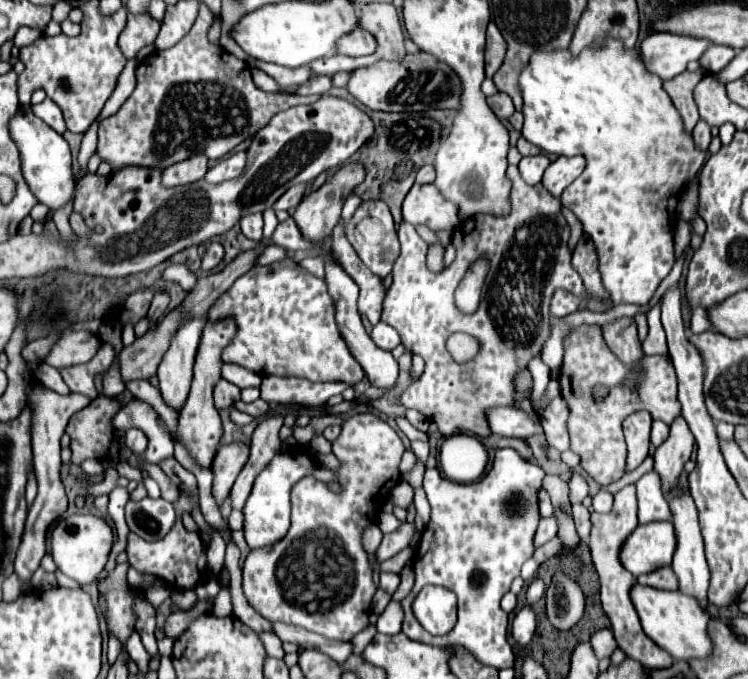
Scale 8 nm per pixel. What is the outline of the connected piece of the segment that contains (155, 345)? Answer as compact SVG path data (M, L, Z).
M180 307L168 313L168 317L158 323L156 331L148 331L142 339L136 339L130 347L120 351L118 365L124 383L136 379L150 381L150 377L156 375L156 369L168 351L168 337L172 337L172 325L176 325L176 317L180 317L178 313Z

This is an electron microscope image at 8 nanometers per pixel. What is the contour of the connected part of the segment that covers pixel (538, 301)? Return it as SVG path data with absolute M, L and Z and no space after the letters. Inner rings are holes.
M510 165L508 171L506 171L506 175L508 175L508 179L512 181L512 191L510 191L510 213L504 215L504 217L478 213L478 215L466 219L464 223L460 223L460 225L456 227L456 231L454 231L454 237L452 237L452 245L456 247L456 259L454 259L454 263L452 263L448 269L444 269L444 273L432 273L432 271L428 271L428 267L426 267L428 243L416 233L416 229L414 229L410 223L406 223L406 221L402 221L400 227L398 227L398 239L400 239L400 243L402 243L402 253L400 253L396 265L394 265L394 271L392 271L394 283L392 283L392 287L390 287L388 293L386 293L384 309L382 309L382 317L380 317L380 319L382 319L384 323L392 325L392 327L400 333L401 343L406 349L412 351L414 354L422 355L424 361L426 361L426 369L424 369L422 377L400 397L400 403L402 403L406 409L416 409L416 411L420 411L426 419L432 419L432 421L436 423L438 431L440 431L444 437L454 435L454 433L462 433L462 431L464 431L464 433L474 433L474 435L478 435L478 437L488 437L488 435L492 435L490 425L488 425L486 411L490 411L490 409L494 409L494 407L510 407L510 405L516 405L518 401L524 399L524 393L520 393L520 391L516 389L516 375L518 375L522 369L526 369L528 363L530 363L534 357L540 357L540 355L542 355L542 347L544 347L544 343L546 343L548 337L550 337L550 299L552 299L552 295L554 295L558 289L568 289L568 293L580 293L582 287L584 287L584 285L582 285L582 279L580 279L580 275L578 275L578 271L572 267L572 249L568 247L568 241L570 241L570 225L566 223L566 219L564 219L564 215L562 215L562 203L560 203L560 199L554 197L542 183L540 183L540 185L524 185L524 181L522 181L522 177L520 177L516 165ZM480 257L486 257L488 263L490 263L490 269L488 269L488 275L486 275L486 281L484 281L484 289L482 289L482 291L484 291L484 297L482 297L480 307L478 307L476 313L464 315L462 311L458 311L458 307L456 307L456 303L454 303L454 291L456 291L458 283L462 281L462 277L468 273L468 269L470 269ZM452 333L470 333L472 337L478 339L480 351L478 351L478 355L476 355L472 361L468 361L468 363L456 363L456 361L450 357L450 353L446 351L446 339L448 339Z

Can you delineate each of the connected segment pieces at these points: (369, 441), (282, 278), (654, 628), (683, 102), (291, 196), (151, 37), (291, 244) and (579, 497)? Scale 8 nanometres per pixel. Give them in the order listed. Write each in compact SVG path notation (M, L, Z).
M358 413L342 425L340 437L332 443L332 453L342 461L342 467L338 469L342 493L332 493L326 483L312 477L298 481L298 485L292 489L292 525L286 537L268 549L250 551L250 555L246 557L242 569L242 589L248 603L264 619L300 625L332 641L350 641L356 633L370 625L370 601L376 585L372 579L372 569L368 565L368 555L360 543L360 535L364 527L376 519L382 503L388 499L392 485L400 481L398 463L404 451L406 449L398 433L386 421L372 413Z
M290 259L276 261L266 267L252 267L248 273L236 279L236 283L222 293L216 303L208 309L208 321L234 321L238 331L232 341L222 349L224 363L242 365L258 375L282 375L282 377L304 377L310 381L344 381L356 385L364 379L364 369L350 353L336 325L336 305L328 293L324 279L314 277L298 263Z
M634 585L632 601L642 621L644 633L664 651L668 651L674 659L706 659L712 655L712 639L708 635L708 613L692 601L688 595L680 595L678 591L658 591L642 585Z
M698 69L694 73L684 71L684 73L676 75L674 79L664 81L664 89L670 95L676 111L680 113L686 133L692 133L694 125L698 123L698 109L696 109L696 103L692 99L692 91L694 91L694 87L700 83L700 79L704 75L706 75L704 69Z
M298 185L298 187L290 187L274 205L272 205L272 209L274 211L288 211L288 209L292 209L292 207L296 207L298 203L300 203L300 199L302 199L302 195L304 195L304 191L306 191L306 185Z
M128 15L128 23L118 39L118 47L122 55L126 59L134 59L142 47L156 41L158 31L160 31L160 23L154 21L150 15L144 17Z
M292 219L280 223L270 239L274 245L280 245L284 249L318 249L320 243L310 243L300 237L300 231L296 229L296 223Z
M574 473L570 479L570 499L572 503L582 503L584 497L588 497L588 483L582 475Z

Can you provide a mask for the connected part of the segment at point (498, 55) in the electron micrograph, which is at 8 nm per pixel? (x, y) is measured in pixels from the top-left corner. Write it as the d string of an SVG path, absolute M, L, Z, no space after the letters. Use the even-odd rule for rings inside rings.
M490 23L486 31L486 77L488 79L492 79L494 73L502 67L504 57L506 57L506 41L500 35L498 27Z

